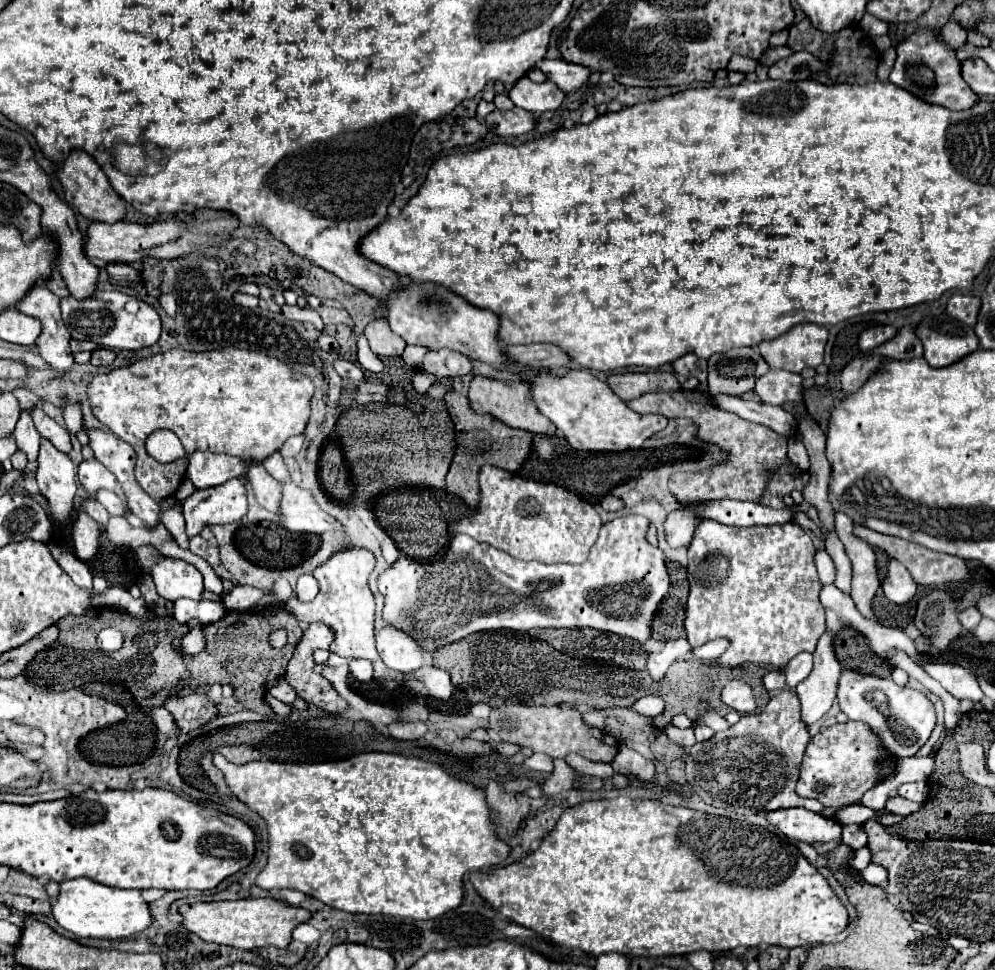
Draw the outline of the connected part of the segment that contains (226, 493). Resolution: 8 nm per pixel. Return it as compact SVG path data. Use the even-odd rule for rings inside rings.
M232 478L230 482L206 490L196 490L184 500L186 534L196 536L204 526L210 524L230 524L240 522L248 514L246 490L242 478Z

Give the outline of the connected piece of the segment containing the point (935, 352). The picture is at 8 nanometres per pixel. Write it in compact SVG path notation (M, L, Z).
M940 314L940 316L926 316L918 326L916 326L916 336L918 340L922 342L924 346L924 360L934 366L934 368L944 368L944 366L950 366L954 362L958 362L960 358L972 354L974 350L978 350L978 338L974 334L974 330L962 322L958 322L956 326L956 320L950 318L948 314Z

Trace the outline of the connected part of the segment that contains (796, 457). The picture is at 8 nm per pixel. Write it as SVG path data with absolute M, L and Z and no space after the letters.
M790 438L790 440L788 440L788 458L790 458L802 472L806 472L806 470L810 468L810 460L808 460L806 448L804 448L802 442L796 440L796 438Z

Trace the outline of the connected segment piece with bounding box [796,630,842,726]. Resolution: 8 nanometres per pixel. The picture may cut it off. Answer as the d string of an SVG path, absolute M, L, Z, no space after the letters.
M830 630L822 634L814 652L814 668L806 680L796 686L796 694L802 704L802 722L806 726L818 722L836 698L836 686L842 666L834 652L834 636Z

